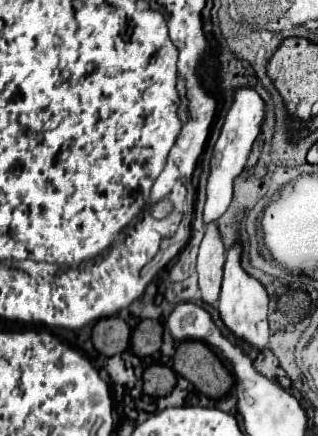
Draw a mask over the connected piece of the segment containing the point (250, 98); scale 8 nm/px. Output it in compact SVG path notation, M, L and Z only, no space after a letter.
M237 88L235 90L235 100L233 100L233 104L225 116L225 122L221 126L221 136L215 144L215 152L219 152L223 158L221 158L219 166L211 164L211 170L209 170L207 202L205 202L205 212L203 212L205 224L215 222L217 218L221 218L225 214L225 210L231 202L231 196L233 196L233 180L245 168L249 150L251 150L251 146L259 134L259 128L263 122L263 108L265 108L265 102L259 98L259 94L255 90L249 90L249 88Z

